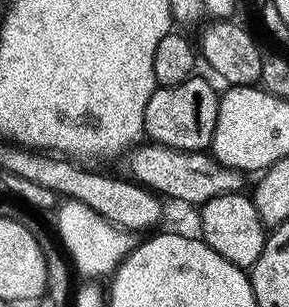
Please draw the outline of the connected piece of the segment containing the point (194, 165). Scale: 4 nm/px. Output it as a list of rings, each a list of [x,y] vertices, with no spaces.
[[[142,142],[137,147],[129,149],[128,160],[130,172],[128,175],[136,183],[149,188],[162,198],[170,196],[173,200],[182,200],[185,204],[195,204],[195,206],[202,206],[209,199],[219,195],[241,192],[247,180],[246,173],[223,166],[205,150],[188,152],[168,148],[162,144]]]

